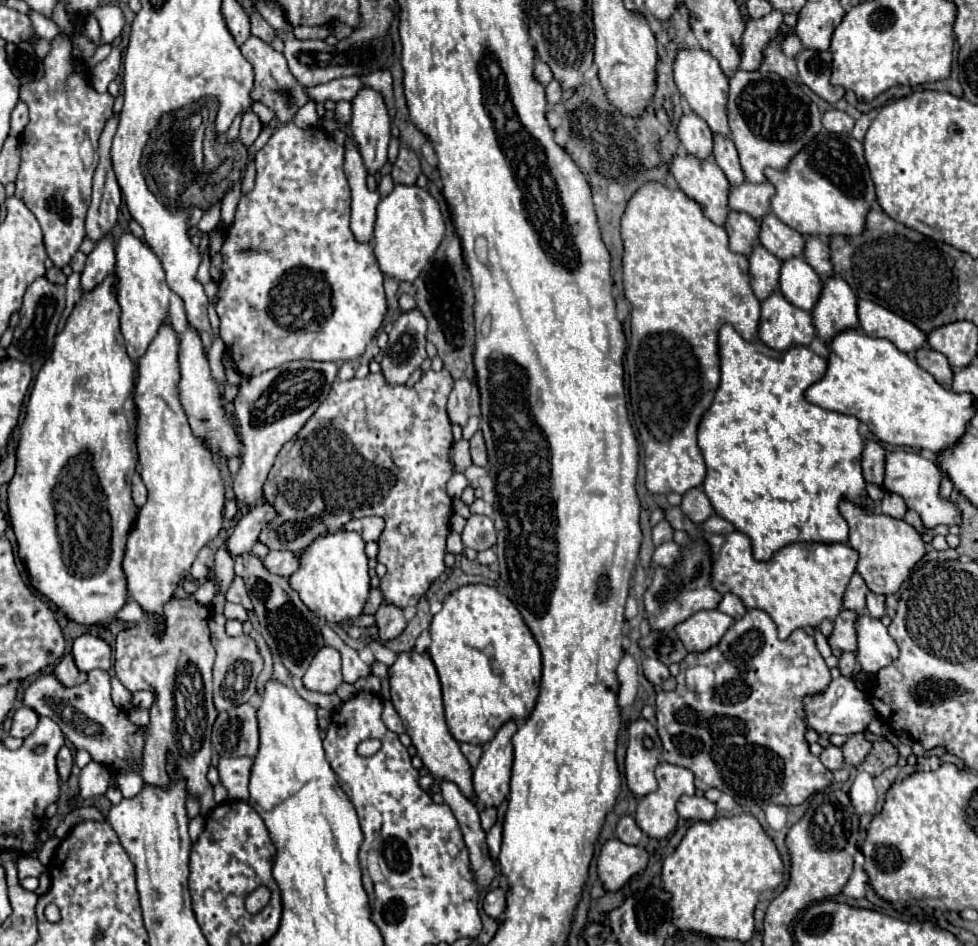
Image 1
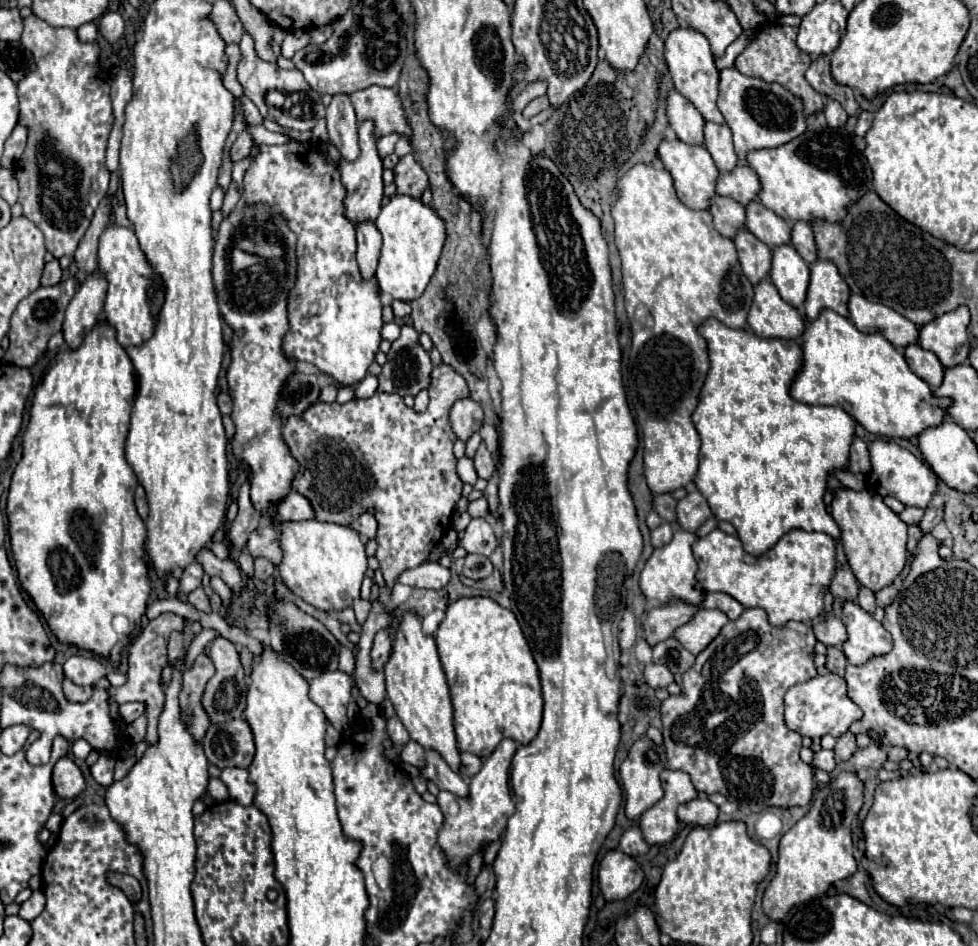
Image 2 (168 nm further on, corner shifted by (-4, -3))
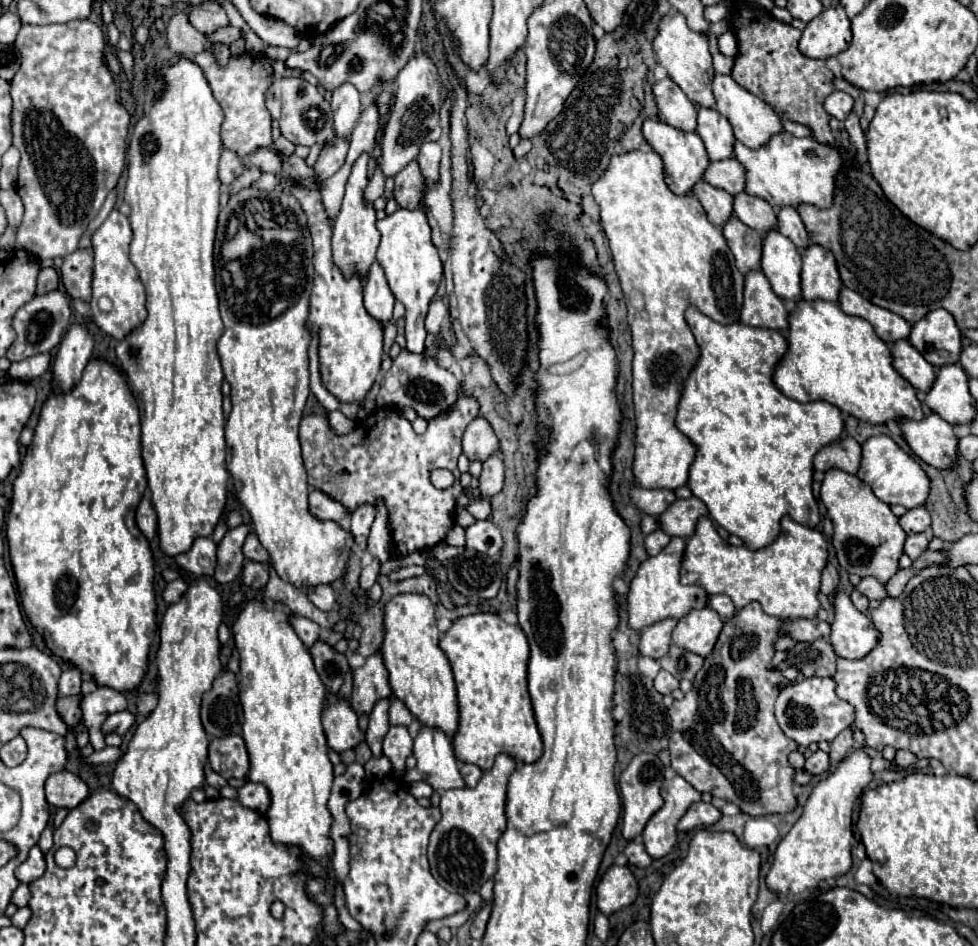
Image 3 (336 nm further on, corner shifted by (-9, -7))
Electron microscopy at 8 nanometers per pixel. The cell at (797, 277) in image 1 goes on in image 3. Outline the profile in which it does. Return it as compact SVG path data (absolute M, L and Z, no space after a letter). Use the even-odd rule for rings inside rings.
M769 230L763 238L761 270L773 284L779 298L799 300L799 252L795 244L777 230Z

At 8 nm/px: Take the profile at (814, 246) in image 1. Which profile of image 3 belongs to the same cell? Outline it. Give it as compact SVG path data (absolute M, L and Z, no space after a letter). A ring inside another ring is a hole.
M781 206L777 212L777 230L787 236L799 250L807 248L809 234L803 228L803 222L793 206Z

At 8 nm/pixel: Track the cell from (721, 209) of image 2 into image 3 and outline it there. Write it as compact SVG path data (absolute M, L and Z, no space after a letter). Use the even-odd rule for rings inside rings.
M699 180L693 186L693 194L701 202L707 218L715 226L721 226L723 222L727 222L731 218L731 214L733 214L733 196L727 194L725 190L715 188L715 186L707 184L705 180Z

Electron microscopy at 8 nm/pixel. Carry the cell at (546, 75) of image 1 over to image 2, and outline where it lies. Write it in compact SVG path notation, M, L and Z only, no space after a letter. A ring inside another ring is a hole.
M542 78L536 80L536 82L526 84L524 90L518 94L518 98L514 100L514 110L516 110L516 112L522 112L524 106L526 106L530 100L534 100L534 98L538 98L538 96L544 96L546 90L548 90L548 82L542 80Z

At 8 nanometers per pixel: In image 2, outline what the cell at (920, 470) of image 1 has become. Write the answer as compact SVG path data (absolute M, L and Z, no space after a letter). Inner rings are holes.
M876 440L870 444L870 458L872 458L872 472L868 476L868 490L880 496L894 496L906 506L916 506L922 510L928 508L932 496L938 490L938 478L924 460L916 458L906 448L900 448L898 444L884 440Z

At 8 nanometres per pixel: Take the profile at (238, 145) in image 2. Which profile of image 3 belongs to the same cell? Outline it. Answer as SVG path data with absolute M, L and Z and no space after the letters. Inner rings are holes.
M223 150L221 154L221 160L219 160L219 180L223 186L231 184L235 178L239 178L243 172L243 164L241 164L241 158L231 152L231 150Z

